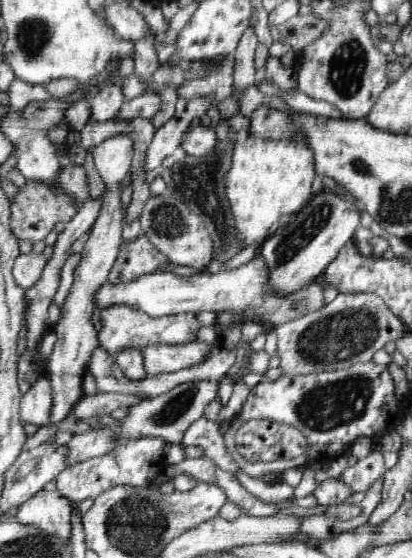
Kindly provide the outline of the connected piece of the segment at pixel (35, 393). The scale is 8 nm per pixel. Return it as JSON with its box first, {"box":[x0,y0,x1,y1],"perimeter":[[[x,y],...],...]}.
{"box":[19,376,52,428],"perimeter":[[[45,376],[38,378],[21,397],[19,414],[21,422],[28,422],[43,428],[50,424],[49,413],[52,407],[52,388]]]}

